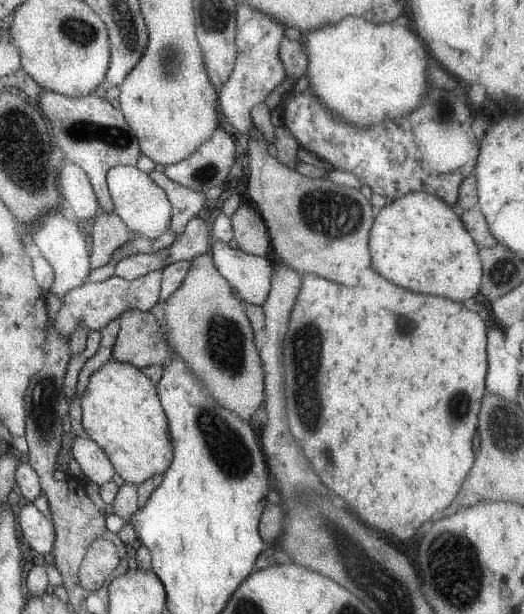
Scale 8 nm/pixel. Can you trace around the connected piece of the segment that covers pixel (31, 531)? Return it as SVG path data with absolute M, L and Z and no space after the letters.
M27 502L18 511L17 529L20 538L38 553L48 553L53 549L55 531L50 518L38 511L32 502Z

